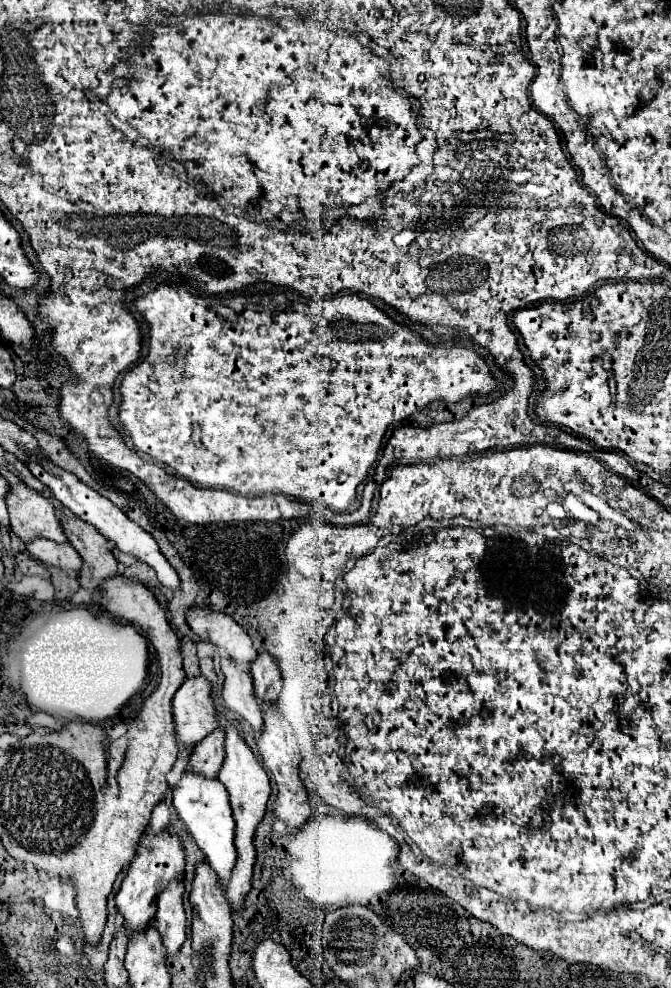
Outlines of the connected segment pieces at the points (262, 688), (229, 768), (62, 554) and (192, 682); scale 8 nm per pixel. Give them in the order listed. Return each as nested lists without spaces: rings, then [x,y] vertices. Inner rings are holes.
[[[258,652],[256,660],[252,662],[252,678],[254,678],[254,692],[260,700],[272,702],[278,698],[282,688],[282,676],[278,670],[276,660],[268,652]]]
[[[220,716],[220,726],[224,726],[224,730],[226,730],[226,760],[224,760],[224,766],[218,774],[218,780],[230,792],[230,804],[232,804],[234,822],[236,822],[234,846],[236,846],[236,852],[238,852],[236,864],[232,868],[232,876],[226,884],[226,896],[228,896],[228,902],[232,906],[244,908],[246,894],[252,888],[252,868],[254,868],[254,862],[256,862],[254,832],[256,832],[256,828],[258,828],[258,824],[260,824],[260,820],[264,818],[264,812],[266,812],[266,804],[268,804],[268,798],[270,798],[270,782],[268,782],[264,768],[260,766],[260,762],[252,754],[252,750],[246,746],[244,740],[240,740],[236,726],[230,720],[226,720],[224,716]]]
[[[36,538],[36,540],[30,540],[26,544],[28,552],[44,562],[46,566],[56,566],[56,568],[62,568],[62,570],[74,570],[78,572],[80,570],[80,556],[76,554],[76,550],[72,548],[72,544],[56,544],[52,540],[44,540],[44,538]]]
[[[200,674],[186,678],[172,700],[176,734],[188,752],[192,752],[194,746],[218,726],[218,714],[210,692],[208,678]]]

